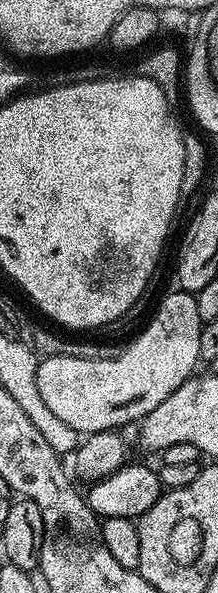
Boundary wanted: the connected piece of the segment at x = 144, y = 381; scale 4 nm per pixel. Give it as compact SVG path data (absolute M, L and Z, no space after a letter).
M174 289L171 295L163 297L150 324L114 359L84 361L80 357L45 356L36 373L40 397L64 425L72 425L82 435L122 429L125 423L137 424L195 374L194 366L200 363L202 325L194 295Z

